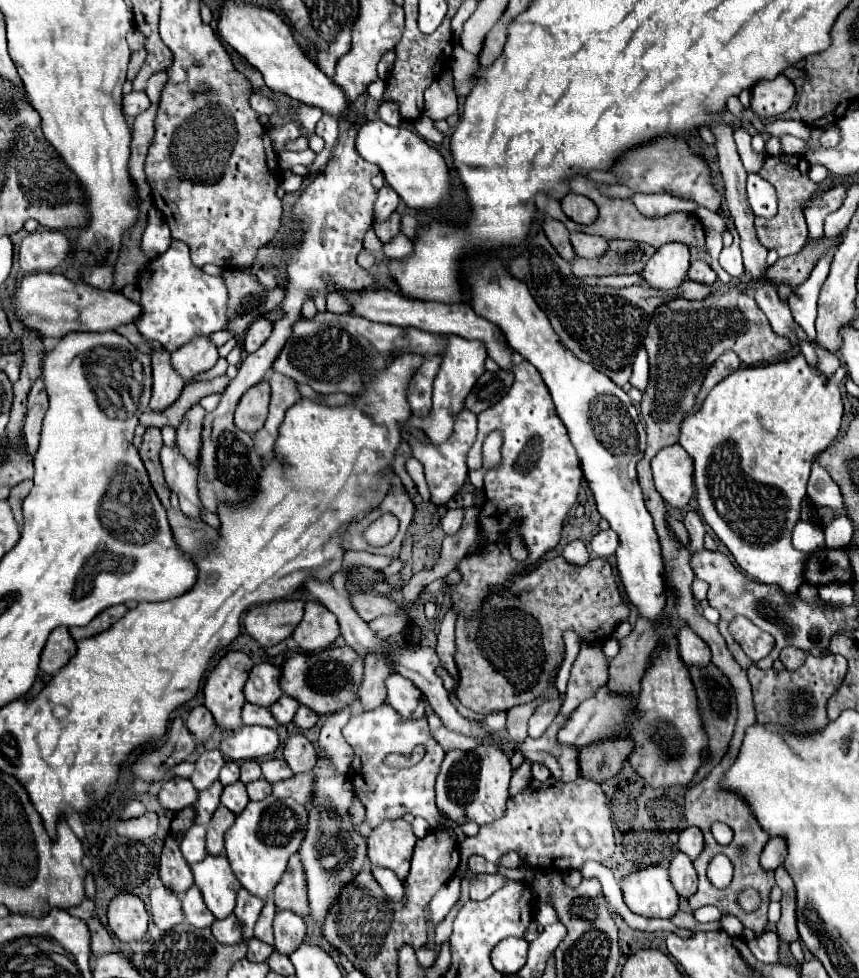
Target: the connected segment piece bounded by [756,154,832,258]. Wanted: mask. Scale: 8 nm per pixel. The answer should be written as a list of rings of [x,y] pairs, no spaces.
[[[776,154],[776,156],[768,156],[766,164],[760,168],[760,176],[764,180],[768,180],[776,192],[778,192],[778,214],[768,220],[756,220],[756,232],[758,232],[758,240],[768,248],[768,250],[776,250],[778,256],[792,256],[798,254],[806,242],[808,242],[808,226],[804,220],[804,202],[810,202],[816,194],[832,188],[832,174],[828,174],[828,178],[822,184],[816,184],[808,178],[808,162],[804,156],[788,156],[788,154]]]

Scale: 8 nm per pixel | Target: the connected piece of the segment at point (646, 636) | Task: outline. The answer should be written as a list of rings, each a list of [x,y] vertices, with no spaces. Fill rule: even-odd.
[[[638,618],[634,630],[626,640],[620,640],[620,652],[610,660],[608,668],[608,690],[634,700],[640,692],[640,678],[646,670],[652,650],[658,644],[658,634],[654,624]]]

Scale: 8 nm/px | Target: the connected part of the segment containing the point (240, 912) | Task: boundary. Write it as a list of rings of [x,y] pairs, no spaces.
[[[242,888],[238,892],[234,914],[238,916],[238,920],[244,928],[244,940],[252,938],[252,930],[254,930],[254,924],[260,916],[262,908],[264,908],[264,900],[258,900],[256,896],[250,896],[250,892],[246,892],[246,888]]]

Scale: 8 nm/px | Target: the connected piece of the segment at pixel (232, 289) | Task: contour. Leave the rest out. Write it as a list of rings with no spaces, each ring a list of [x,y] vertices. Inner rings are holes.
[[[234,270],[226,276],[226,288],[228,288],[226,332],[232,332],[234,336],[242,336],[254,318],[258,320],[260,316],[264,316],[286,296],[282,288],[274,288],[268,292],[248,272],[234,272]],[[268,296],[270,296],[270,308],[268,308]]]

